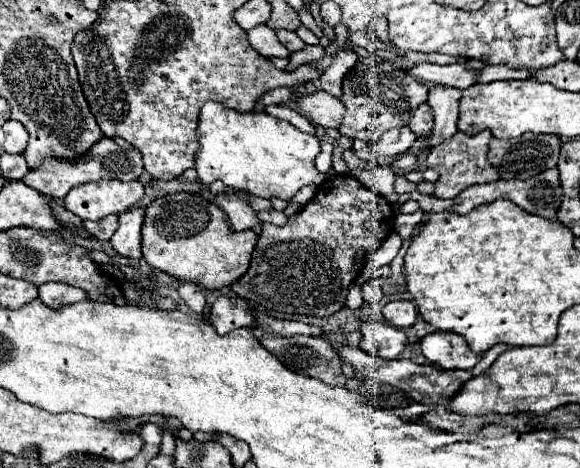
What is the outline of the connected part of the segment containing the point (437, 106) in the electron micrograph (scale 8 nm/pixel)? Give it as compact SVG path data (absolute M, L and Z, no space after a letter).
M431 86L429 88L427 104L431 106L435 114L435 128L431 136L427 138L431 146L451 138L457 132L457 116L459 116L457 108L459 108L461 96L463 92L453 86Z

